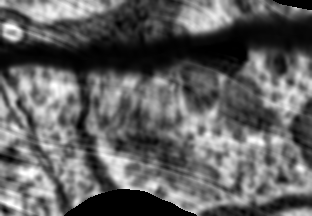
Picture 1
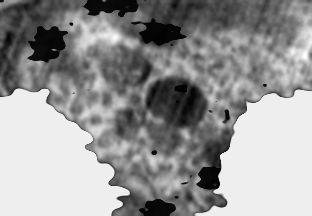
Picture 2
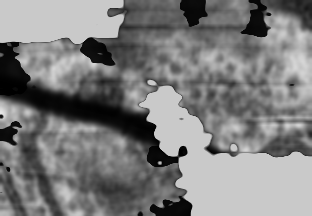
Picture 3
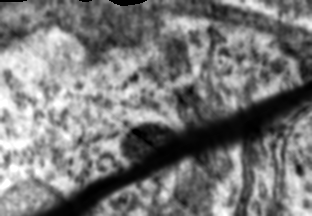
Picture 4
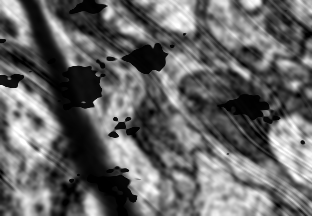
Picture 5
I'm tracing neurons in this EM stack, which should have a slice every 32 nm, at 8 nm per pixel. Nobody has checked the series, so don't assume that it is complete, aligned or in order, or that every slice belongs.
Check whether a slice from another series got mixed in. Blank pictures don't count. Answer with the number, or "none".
5

